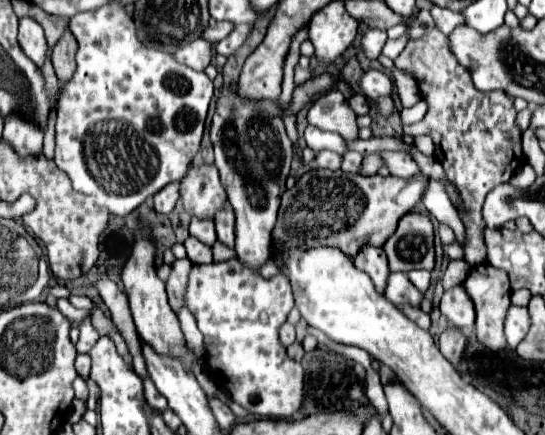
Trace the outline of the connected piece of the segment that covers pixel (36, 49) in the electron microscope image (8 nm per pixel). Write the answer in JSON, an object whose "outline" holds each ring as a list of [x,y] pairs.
{"outline":[[[19,18],[19,44],[23,52],[37,64],[41,66],[45,60],[47,44],[43,36],[43,28],[33,20],[33,18]]]}

